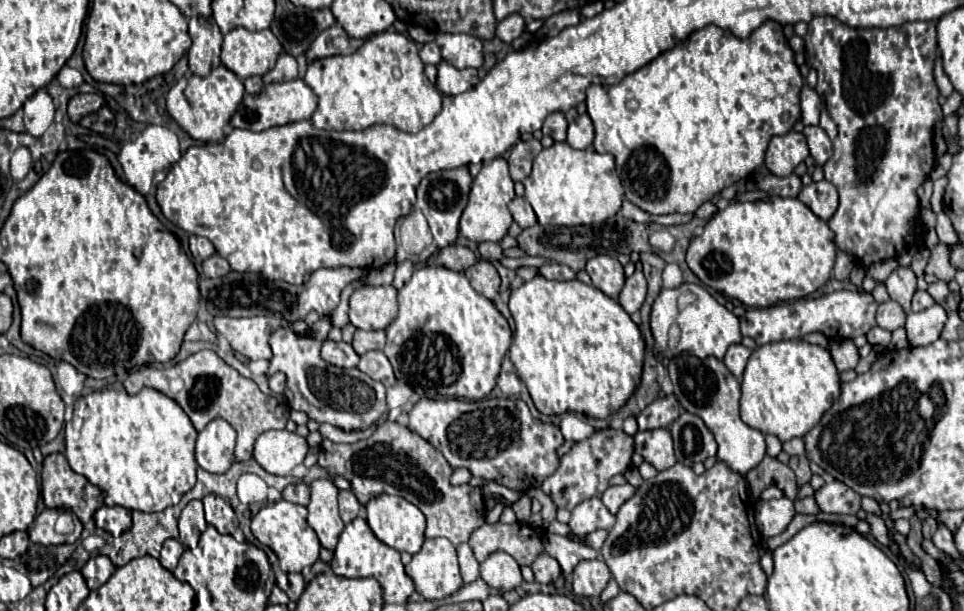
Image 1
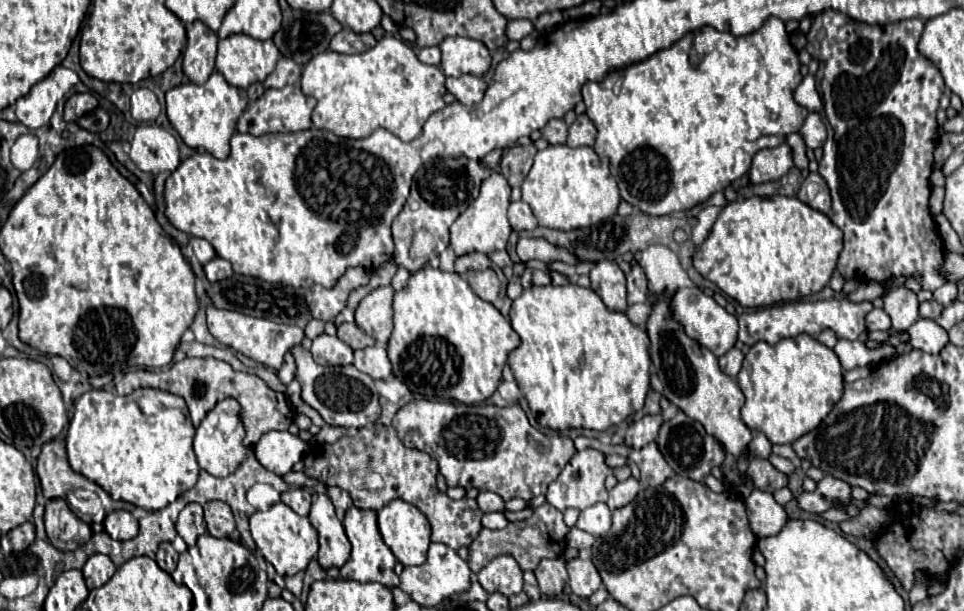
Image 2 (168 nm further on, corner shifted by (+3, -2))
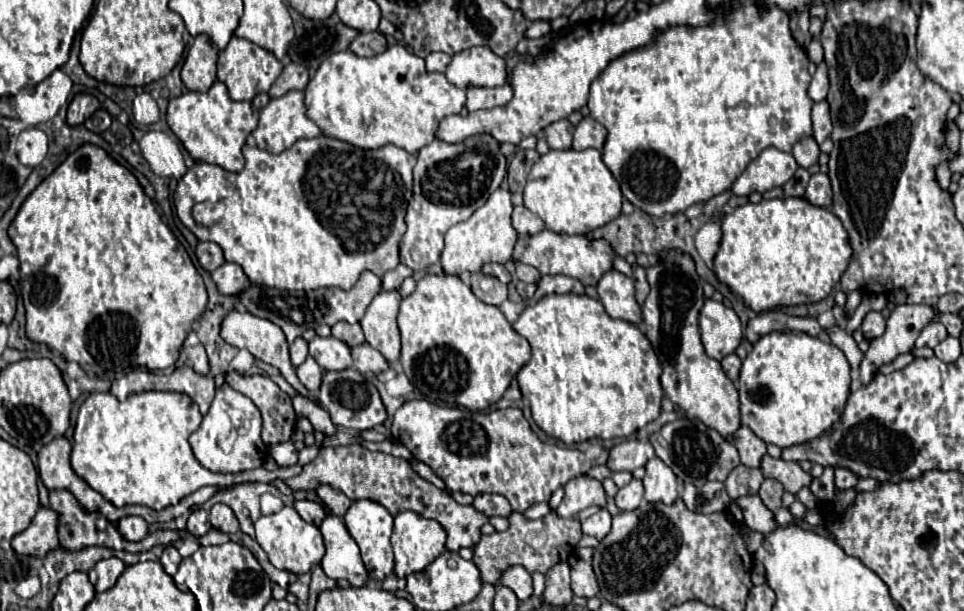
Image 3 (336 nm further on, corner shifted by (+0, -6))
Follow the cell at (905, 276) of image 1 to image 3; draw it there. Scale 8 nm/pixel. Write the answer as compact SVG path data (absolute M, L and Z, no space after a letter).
M898 305L898 307L892 311L890 319L888 319L886 333L884 333L882 337L878 337L878 339L872 339L868 351L864 353L864 359L862 359L862 363L860 363L860 385L866 387L866 385L876 377L878 367L888 365L888 363L892 363L898 355L912 351L916 337L920 335L920 331L922 331L932 319L934 319L934 309L928 307L928 305Z

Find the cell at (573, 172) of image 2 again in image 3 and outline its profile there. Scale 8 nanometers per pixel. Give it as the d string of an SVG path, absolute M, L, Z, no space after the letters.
M598 149L548 151L534 163L528 175L524 205L544 221L548 231L558 235L580 235L592 233L614 221L622 213L622 193Z

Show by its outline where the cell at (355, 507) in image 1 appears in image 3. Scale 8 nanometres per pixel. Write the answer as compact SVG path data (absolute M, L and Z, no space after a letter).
M320 485L320 487L316 489L316 493L318 493L320 501L330 509L330 513L334 513L334 515L338 515L338 517L342 517L342 515L348 511L350 503L352 503L342 491L338 491L338 489L330 487L330 485Z

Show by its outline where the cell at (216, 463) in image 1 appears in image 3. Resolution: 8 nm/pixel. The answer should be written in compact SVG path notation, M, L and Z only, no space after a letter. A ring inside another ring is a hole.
M228 383L216 389L216 397L212 401L210 411L204 415L200 427L190 435L190 445L200 461L202 467L214 471L214 473L240 473L248 469L262 467L266 459L268 445L260 439L260 429L262 429L262 417L258 407L240 391L234 391ZM230 409L240 411L240 427L234 425L230 417Z

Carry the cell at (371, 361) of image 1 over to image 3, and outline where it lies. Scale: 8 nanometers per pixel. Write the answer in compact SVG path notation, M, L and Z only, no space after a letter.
M368 343L352 347L352 359L354 359L354 367L360 373L380 373L390 367L386 363L384 355L380 351L376 351L374 347L370 347Z

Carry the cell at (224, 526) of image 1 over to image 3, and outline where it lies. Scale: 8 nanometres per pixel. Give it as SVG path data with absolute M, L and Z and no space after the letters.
M216 503L210 509L210 523L212 523L212 527L216 527L224 533L238 533L240 531L240 525L238 525L234 511L224 503Z

